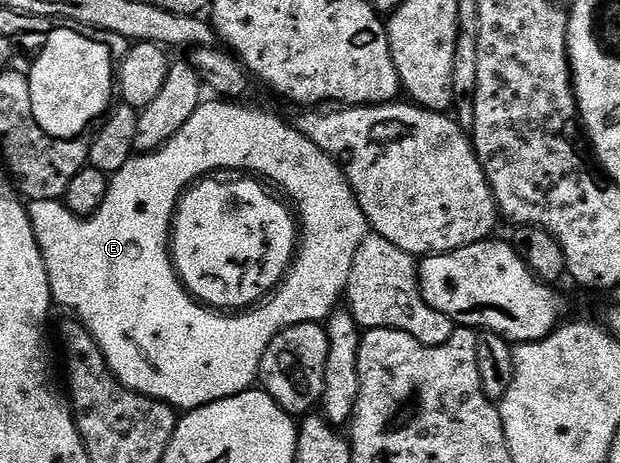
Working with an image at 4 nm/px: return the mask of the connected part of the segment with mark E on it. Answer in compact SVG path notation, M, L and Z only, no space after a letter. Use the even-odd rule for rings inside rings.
M227 99L204 100L203 104L197 107L197 111L193 111L189 123L185 123L185 127L181 127L181 131L177 131L177 135L173 135L169 143L165 143L160 149L153 150L152 153L132 156L131 161L125 163L125 167L121 167L121 171L117 171L110 178L105 199L99 210L91 216L78 217L76 213L67 209L62 200L32 201L27 205L27 214L33 227L33 235L37 239L37 247L43 256L45 271L49 275L52 302L56 306L64 305L71 312L68 314L74 315L79 324L84 325L91 332L91 338L99 344L99 350L103 352L103 358L107 360L112 375L126 389L132 389L135 393L170 405L176 411L200 409L209 403L229 399L233 395L252 388L259 375L261 359L269 343L273 343L277 334L297 323L326 322L344 300L349 271L353 267L353 255L357 255L357 247L361 247L361 239L365 239L369 232L367 216L361 211L351 190L351 184L348 183L347 176L343 174L338 161L325 151L321 151L321 147L305 139L305 135L297 132L294 124L287 122L286 125L281 118L274 117L263 109L246 109L243 103L232 103ZM257 169L281 181L301 201L305 209L303 213L305 223L295 221L293 213L283 205L283 201L275 193L267 193L267 185L257 181ZM213 183L239 183L239 185L217 187ZM237 203L261 203L259 209L265 211L265 213L257 213L259 231L265 231L265 243L259 243L261 245L259 251L251 251L251 247L241 247L241 241L247 241L247 239L237 237ZM287 265L297 265L297 269L291 275L285 289Z

